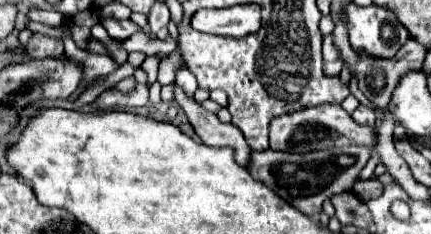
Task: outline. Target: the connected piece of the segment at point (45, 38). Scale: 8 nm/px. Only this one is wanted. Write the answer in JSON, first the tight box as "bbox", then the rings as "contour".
{"bbox":[23,33,65,59],"contour":[[[33,33],[23,51],[25,51],[25,55],[29,55],[33,59],[45,59],[45,57],[63,59],[65,57],[63,41],[49,37],[49,35],[43,35],[43,33]]]}

